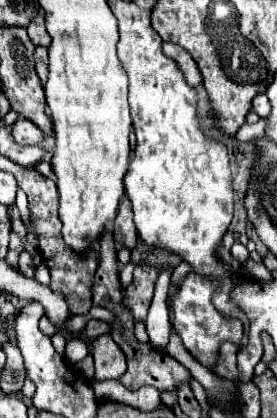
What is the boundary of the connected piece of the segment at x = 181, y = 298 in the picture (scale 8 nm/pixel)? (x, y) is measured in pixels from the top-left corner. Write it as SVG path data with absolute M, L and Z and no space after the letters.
M187 274L187 278L183 280L181 288L175 292L173 296L173 326L177 330L177 334L181 336L185 348L195 356L195 360L199 360L203 366L213 366L213 362L217 360L217 348L221 342L231 340L231 342L241 342L243 338L243 324L235 318L223 318L211 304L211 296L217 290L217 282L211 278L203 278L199 274Z

